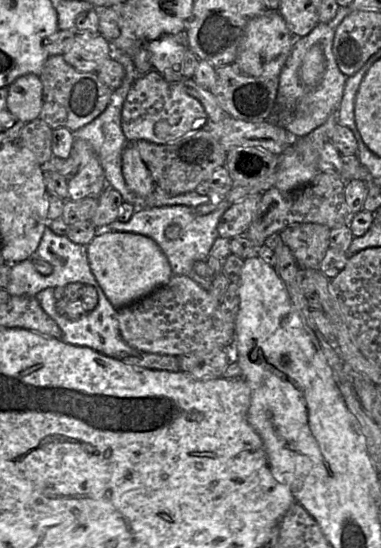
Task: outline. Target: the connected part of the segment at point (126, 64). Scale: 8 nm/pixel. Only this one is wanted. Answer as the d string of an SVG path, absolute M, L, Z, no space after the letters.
M112 45L110 50L110 59L120 63L124 67L125 76L121 85L117 89L113 90L107 107L98 117L73 132L74 138L83 139L92 146L103 168L107 186L110 186L111 188L117 190L121 194L123 201L125 203L132 204L136 209L146 209L171 205L183 205L196 208L199 205L210 203L210 197L208 197L207 195L199 195L196 191L191 191L176 196L169 196L159 187L155 186L153 192L148 197L141 198L128 188L122 174L122 152L126 145L129 144L129 142L125 138L122 131L121 112L128 91L140 75L136 71L132 58L128 54Z

